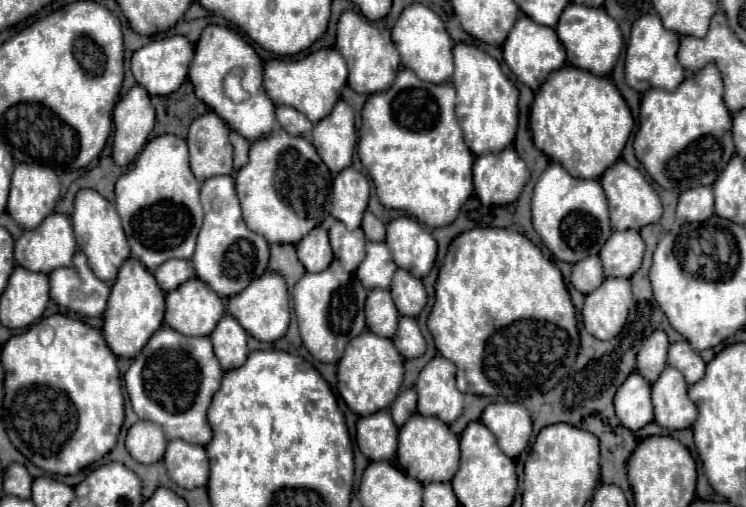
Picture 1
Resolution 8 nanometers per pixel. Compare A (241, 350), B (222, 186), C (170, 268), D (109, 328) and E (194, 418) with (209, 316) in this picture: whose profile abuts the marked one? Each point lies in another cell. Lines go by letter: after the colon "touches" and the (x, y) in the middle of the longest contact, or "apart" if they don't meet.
A: touches (217, 324)
B: touches (210, 288)
C: touches (180, 285)
D: touches (164, 308)
E: touches (184, 333)

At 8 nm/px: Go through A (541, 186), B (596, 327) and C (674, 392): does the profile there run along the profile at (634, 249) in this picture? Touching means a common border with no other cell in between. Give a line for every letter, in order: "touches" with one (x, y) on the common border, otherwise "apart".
A: touches (605, 242)
B: touches (617, 277)
C: apart

